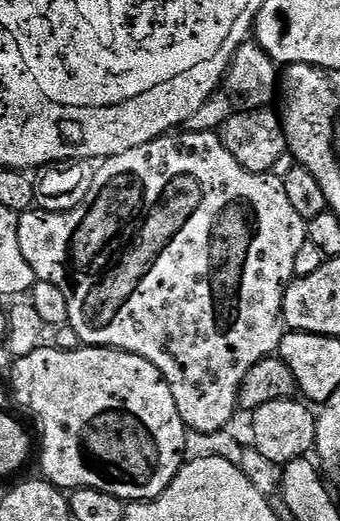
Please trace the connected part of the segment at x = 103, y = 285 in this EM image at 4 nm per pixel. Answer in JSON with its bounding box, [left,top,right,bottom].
[19,131,309,434]

